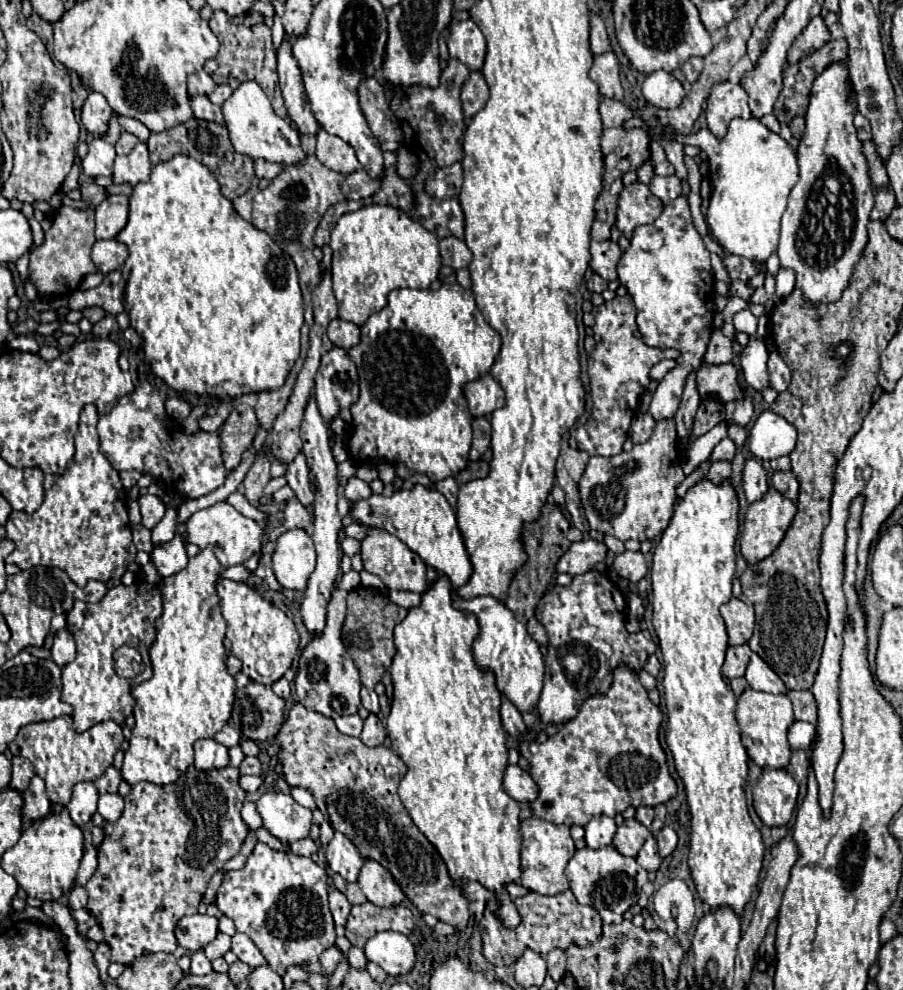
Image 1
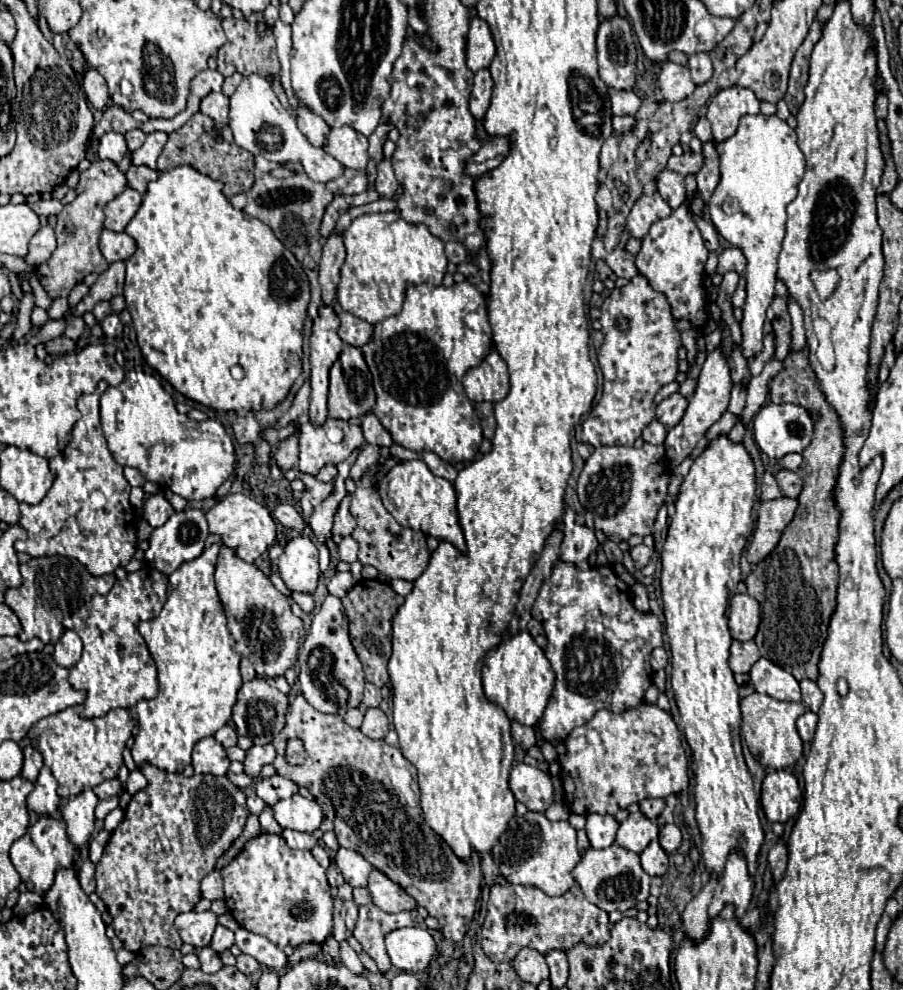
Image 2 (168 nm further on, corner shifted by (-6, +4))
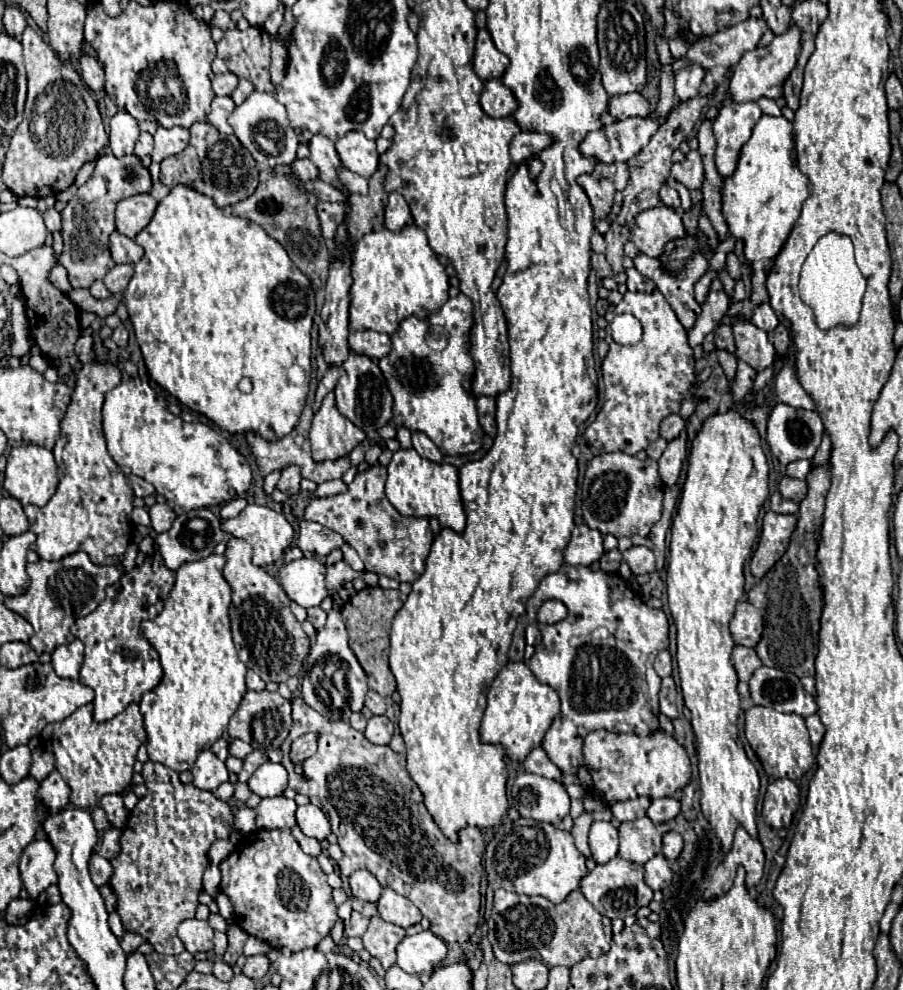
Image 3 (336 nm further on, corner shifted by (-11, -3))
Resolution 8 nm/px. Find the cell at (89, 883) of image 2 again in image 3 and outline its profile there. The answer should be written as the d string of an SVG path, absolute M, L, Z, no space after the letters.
M93 854L91 860L89 860L89 872L91 872L91 880L93 884L99 888L103 884L107 884L109 876L113 874L113 866L109 860L101 858L99 854Z

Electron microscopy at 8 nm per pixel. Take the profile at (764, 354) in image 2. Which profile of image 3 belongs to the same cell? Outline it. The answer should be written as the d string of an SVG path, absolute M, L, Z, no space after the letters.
M741 318L733 324L733 334L737 344L737 358L745 360L751 368L755 368L755 372L763 372L769 364L773 364L775 350L763 330Z

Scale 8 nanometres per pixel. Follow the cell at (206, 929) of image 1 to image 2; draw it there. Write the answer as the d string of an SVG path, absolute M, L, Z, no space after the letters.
M190 911L190 913L180 913L174 921L174 927L178 929L184 943L190 943L196 949L202 949L210 943L214 935L214 929L218 925L216 919L218 917L212 911L202 911L202 913Z

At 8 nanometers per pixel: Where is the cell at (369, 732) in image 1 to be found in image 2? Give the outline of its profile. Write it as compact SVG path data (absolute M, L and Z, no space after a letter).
M368 709L364 715L364 723L360 727L364 735L370 739L384 739L388 733L388 719L382 709Z

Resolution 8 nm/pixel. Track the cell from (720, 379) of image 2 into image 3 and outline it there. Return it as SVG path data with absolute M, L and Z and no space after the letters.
M679 436L671 440L659 458L659 474L665 486L673 486L681 474L683 460L687 456L687 446L685 446L685 436Z

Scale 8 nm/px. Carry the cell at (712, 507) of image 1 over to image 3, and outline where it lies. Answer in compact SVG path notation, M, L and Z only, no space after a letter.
M727 410L727 414L715 414L703 422L701 432L695 436L687 478L683 484L683 494L679 500L677 516L673 518L671 546L667 558L667 600L669 610L677 629L676 660L681 676L681 692L685 706L691 712L691 726L697 738L698 773L700 781L700 805L703 816L711 824L715 836L727 854L733 844L733 834L743 826L749 834L757 838L757 796L759 796L759 776L755 766L747 760L743 746L737 742L737 720L739 720L739 694L737 694L737 674L731 666L731 652L735 648L733 636L729 632L731 616L735 606L743 596L743 564L751 556L755 538L759 534L757 516L759 508L767 498L769 466L761 450L761 440L757 428L741 418L739 412Z

